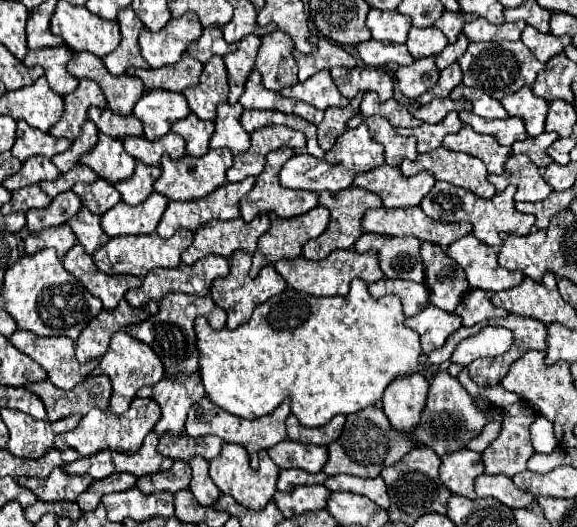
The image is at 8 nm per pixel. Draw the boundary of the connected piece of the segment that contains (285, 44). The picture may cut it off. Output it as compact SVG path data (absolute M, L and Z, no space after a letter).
M275 30L261 38L261 46L255 60L255 70L261 74L267 90L283 90L285 86L297 84L297 64L293 58L291 38Z

